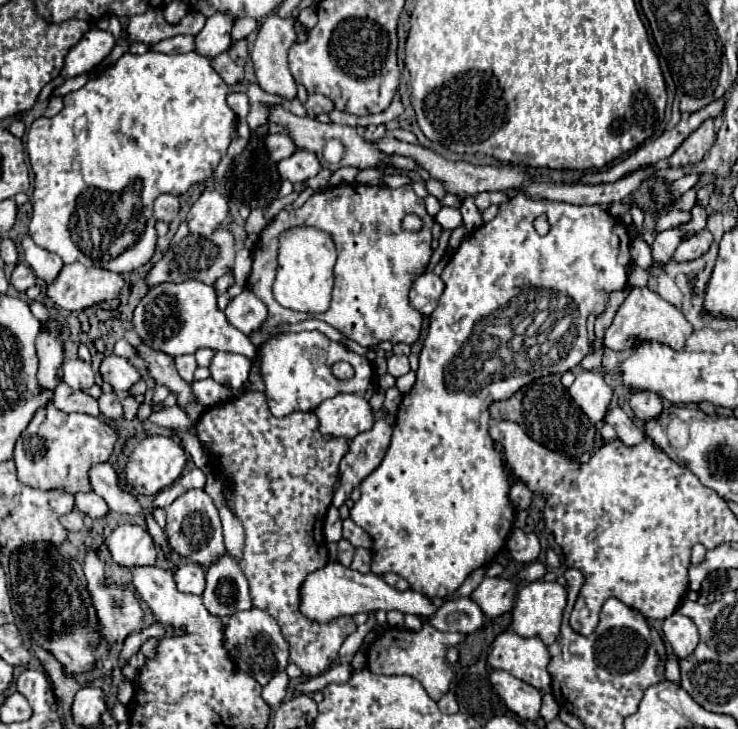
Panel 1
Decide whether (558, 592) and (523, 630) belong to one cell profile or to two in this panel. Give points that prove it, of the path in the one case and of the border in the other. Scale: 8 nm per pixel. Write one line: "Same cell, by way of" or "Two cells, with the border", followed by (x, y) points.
Same cell, by way of (542, 588), (531, 616)

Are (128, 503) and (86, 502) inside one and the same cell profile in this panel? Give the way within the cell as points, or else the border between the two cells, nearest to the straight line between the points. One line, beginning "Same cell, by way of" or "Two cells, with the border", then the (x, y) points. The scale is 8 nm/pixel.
Two cells, with the border (93, 490), (106, 501), (108, 507), (111, 510)

